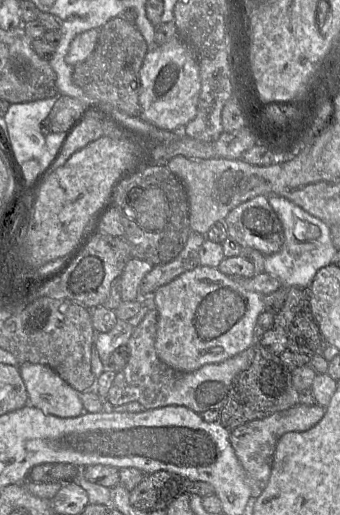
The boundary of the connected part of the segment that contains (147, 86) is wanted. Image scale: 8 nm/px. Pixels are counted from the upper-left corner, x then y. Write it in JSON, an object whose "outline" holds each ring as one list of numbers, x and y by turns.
{"outline":[[177,31,177,37,158,47,150,48,144,57,140,69,139,104,142,110,140,118,162,130,181,131,196,116,200,90,199,66,195,52,178,36]]}

